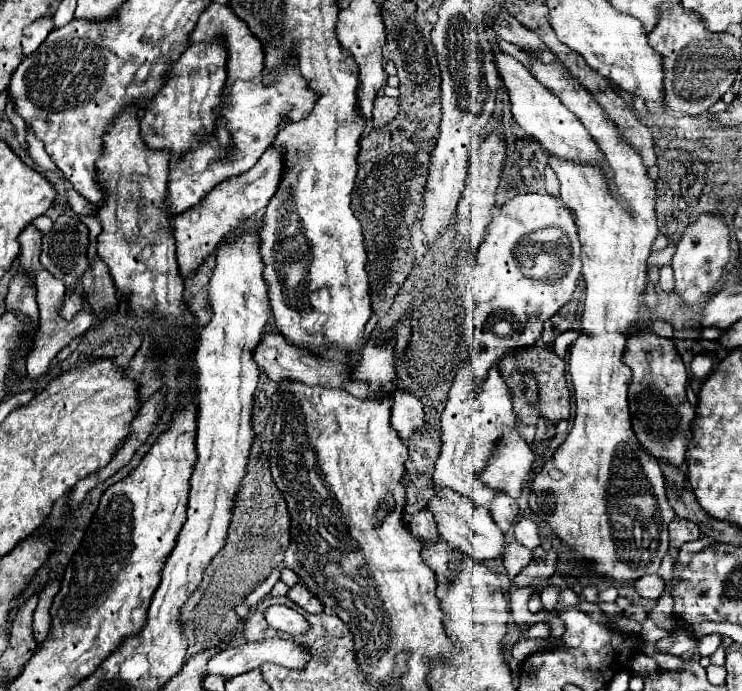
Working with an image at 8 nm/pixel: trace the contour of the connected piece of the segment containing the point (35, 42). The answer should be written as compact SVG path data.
M50 17L34 21L34 25L28 25L24 29L24 37L22 37L22 51L24 51L24 55L34 53L50 31L52 31L52 19Z

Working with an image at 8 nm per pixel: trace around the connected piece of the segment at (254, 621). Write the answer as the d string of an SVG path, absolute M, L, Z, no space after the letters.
M270 595L270 597L266 597L264 601L260 601L260 603L256 605L254 613L252 613L252 615L246 619L246 623L244 623L242 635L244 635L246 641L264 641L264 639L268 639L268 633L274 633L274 631L268 627L266 619L264 619L266 607L270 607L270 605L274 605L274 603L292 605L292 607L294 607L294 603L292 603L288 597L272 597L272 595Z

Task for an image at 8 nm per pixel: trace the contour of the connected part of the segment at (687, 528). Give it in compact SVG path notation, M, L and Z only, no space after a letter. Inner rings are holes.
M674 517L674 521L670 523L670 549L678 551L678 547L682 547L686 541L694 541L700 537L700 529L686 519Z

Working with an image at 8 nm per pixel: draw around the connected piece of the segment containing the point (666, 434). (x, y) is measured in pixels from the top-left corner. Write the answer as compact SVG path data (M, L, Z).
M652 331L636 333L628 337L624 363L632 369L628 383L628 403L632 413L632 429L640 445L672 467L680 467L686 461L686 449L690 445L690 425L696 417L694 407L686 399L686 367L672 339L664 339Z

